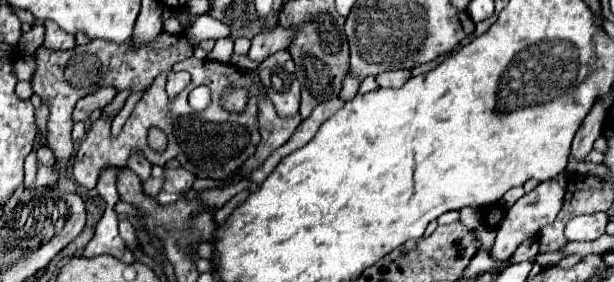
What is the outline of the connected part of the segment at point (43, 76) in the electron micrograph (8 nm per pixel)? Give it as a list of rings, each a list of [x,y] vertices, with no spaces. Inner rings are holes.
[[[160,33],[154,41],[140,47],[138,51],[132,49],[128,43],[110,43],[110,41],[90,41],[86,45],[76,45],[66,51],[52,51],[46,47],[38,47],[34,61],[36,71],[30,79],[30,85],[36,95],[40,95],[42,103],[48,105],[48,121],[46,121],[46,147],[54,151],[56,163],[54,173],[62,175],[66,173],[68,161],[74,155],[74,141],[72,141],[72,109],[76,105],[76,99],[82,99],[86,95],[92,95],[94,91],[102,87],[112,87],[116,91],[130,89],[132,93],[144,91],[150,87],[150,83],[156,79],[156,75],[170,71],[174,63],[184,61],[186,57],[192,57],[192,43],[184,37],[184,33],[168,35]]]

